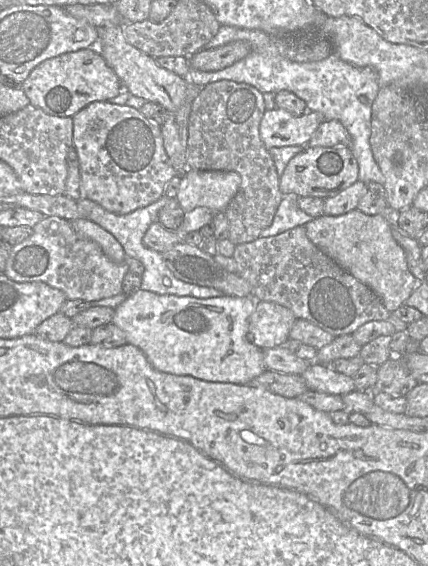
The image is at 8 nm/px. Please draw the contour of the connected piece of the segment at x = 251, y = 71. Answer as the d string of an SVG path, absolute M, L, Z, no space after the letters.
M221 25L217 34L203 47L212 49L237 40L250 43L251 52L243 59L217 71L203 72L189 66L187 80L195 86L203 87L219 80L245 83L255 87L263 95L266 110L276 108L274 95L288 91L305 102L307 111L320 113L324 120L337 120L347 130L351 138L351 150L358 162L358 180L363 183L384 184L385 177L373 157L369 138L371 134L372 103L379 86L377 72L372 67L358 67L340 59L336 53L314 62L297 62L279 53L272 35L259 29L245 29Z

